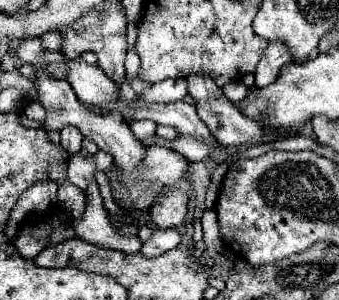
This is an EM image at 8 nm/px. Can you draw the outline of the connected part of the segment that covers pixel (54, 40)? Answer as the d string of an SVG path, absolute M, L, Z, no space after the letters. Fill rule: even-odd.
M44 33L44 37L40 37L44 49L48 51L60 51L60 33Z

